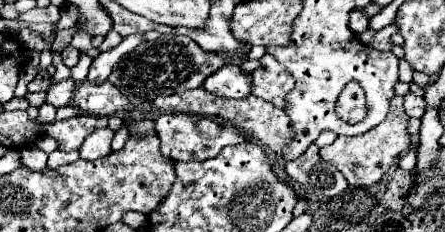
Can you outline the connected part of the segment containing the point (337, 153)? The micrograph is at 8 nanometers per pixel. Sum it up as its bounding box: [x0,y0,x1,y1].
[321,95,411,187]

